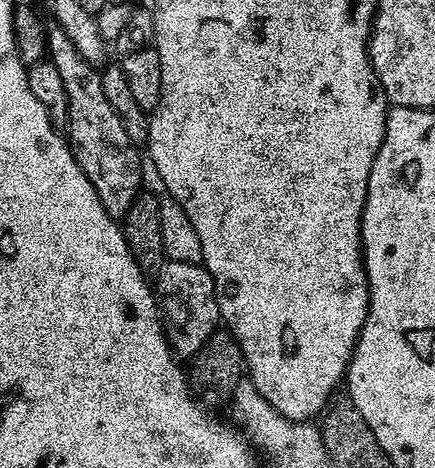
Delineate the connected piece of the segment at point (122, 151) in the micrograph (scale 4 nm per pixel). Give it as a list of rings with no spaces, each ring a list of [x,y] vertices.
[[[53,25],[48,31],[47,57],[58,68],[62,76],[62,84],[66,88],[68,101],[68,124],[66,138],[72,148],[76,162],[86,172],[90,184],[98,192],[98,200],[102,200],[102,208],[111,218],[123,220],[126,212],[130,212],[130,204],[134,204],[137,194],[141,193],[140,177],[144,170],[140,167],[140,154],[137,143],[130,140],[124,127],[124,121],[116,119],[103,91],[101,71],[93,63],[87,62],[74,48],[74,40],[66,36],[59,25]]]

